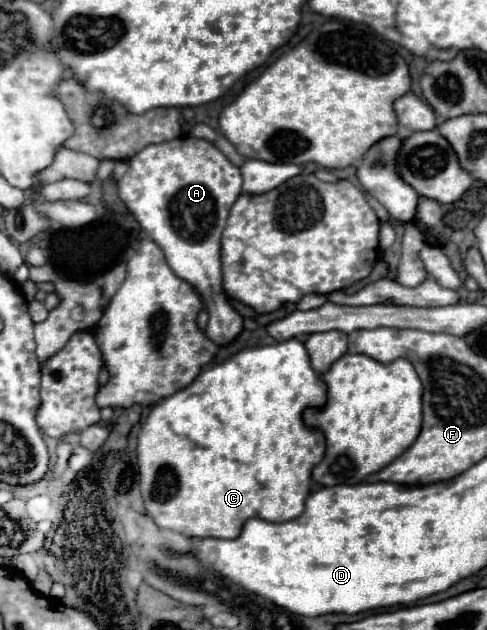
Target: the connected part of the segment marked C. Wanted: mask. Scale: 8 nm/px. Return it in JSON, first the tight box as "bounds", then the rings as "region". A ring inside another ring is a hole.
{"bounds":[138,339,326,539],"region":[[[286,339],[276,345],[266,347],[254,347],[254,349],[242,349],[236,355],[224,359],[222,363],[210,365],[200,371],[200,375],[184,389],[176,391],[170,397],[164,397],[148,415],[146,423],[140,429],[138,435],[138,471],[140,471],[140,491],[144,497],[144,505],[148,515],[154,519],[154,523],[162,529],[176,531],[184,537],[216,537],[216,539],[236,539],[242,531],[242,525],[250,517],[260,517],[266,521],[290,521],[296,519],[304,511],[304,501],[310,493],[310,479],[312,469],[322,461],[326,439],[320,429],[308,427],[302,419],[306,409],[320,409],[326,405],[326,383],[324,379],[312,369],[310,357],[304,349],[304,343],[298,339]]]}

